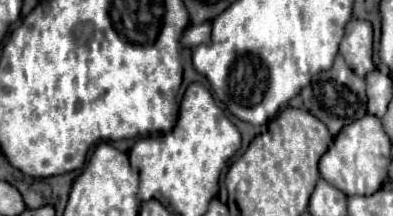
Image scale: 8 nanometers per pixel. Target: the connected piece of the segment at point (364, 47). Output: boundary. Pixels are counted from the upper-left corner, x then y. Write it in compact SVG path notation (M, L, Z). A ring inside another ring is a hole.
M350 19L344 37L340 41L340 55L346 59L346 65L358 75L364 77L374 69L372 63L372 25L362 19Z

